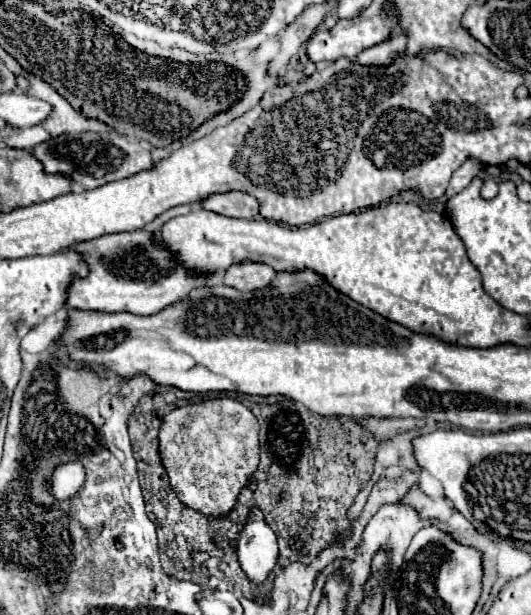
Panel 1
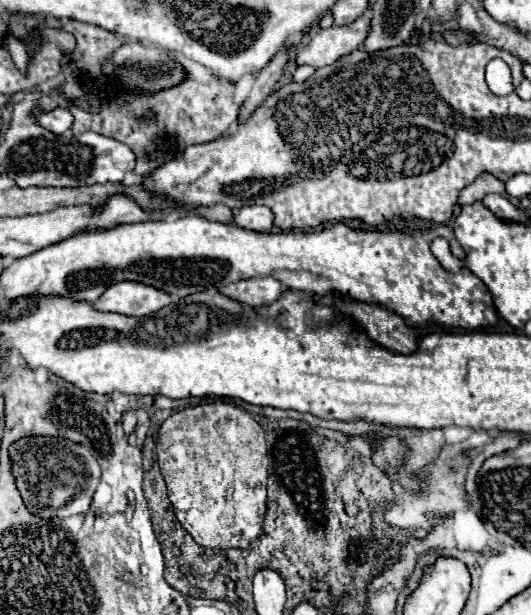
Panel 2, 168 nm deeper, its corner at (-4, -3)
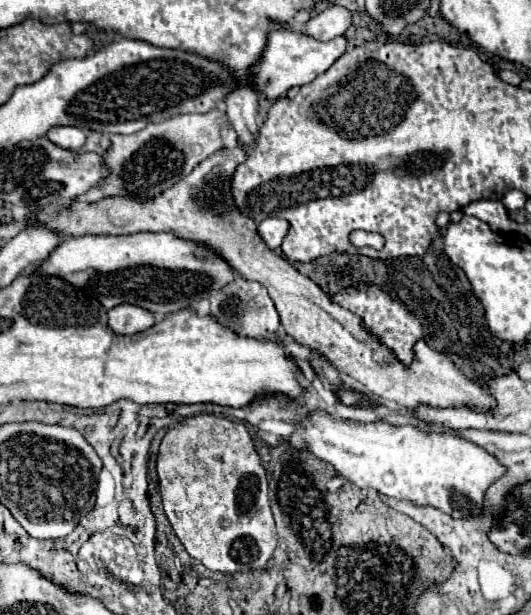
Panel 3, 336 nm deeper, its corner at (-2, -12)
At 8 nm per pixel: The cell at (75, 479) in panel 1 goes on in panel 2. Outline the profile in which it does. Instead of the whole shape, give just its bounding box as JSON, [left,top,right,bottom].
[8,437,100,521]

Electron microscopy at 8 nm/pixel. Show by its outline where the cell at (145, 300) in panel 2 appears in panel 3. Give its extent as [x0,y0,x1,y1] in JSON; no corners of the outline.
[108,304,154,334]

